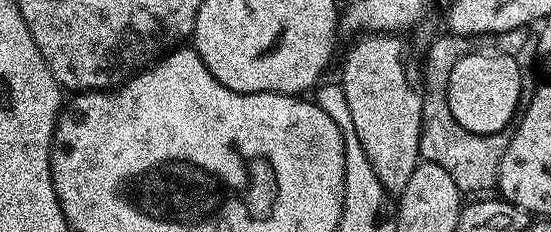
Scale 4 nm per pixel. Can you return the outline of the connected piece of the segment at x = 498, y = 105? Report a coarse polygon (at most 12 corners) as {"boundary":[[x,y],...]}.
{"boundary":[[468,51],[448,76],[448,111],[502,133],[521,108],[510,54]]}

